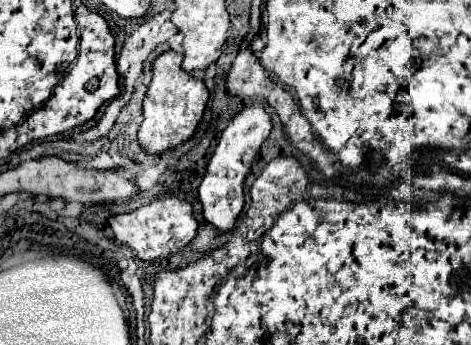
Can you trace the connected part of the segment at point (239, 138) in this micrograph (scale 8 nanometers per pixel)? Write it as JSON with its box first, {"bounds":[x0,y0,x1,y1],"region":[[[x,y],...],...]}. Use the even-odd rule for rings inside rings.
{"bounds":[200,104,272,230],"region":[[[252,104],[240,110],[232,122],[226,126],[226,130],[220,136],[220,142],[208,162],[206,176],[200,184],[200,202],[202,202],[202,214],[206,222],[214,224],[218,230],[230,230],[242,212],[244,206],[244,180],[252,172],[254,158],[260,154],[262,144],[266,142],[268,134],[272,130],[272,120],[266,114],[262,104]]]}

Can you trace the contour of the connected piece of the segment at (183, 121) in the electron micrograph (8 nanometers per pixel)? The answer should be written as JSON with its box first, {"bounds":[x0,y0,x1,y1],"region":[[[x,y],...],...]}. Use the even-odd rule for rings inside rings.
{"bounds":[138,50,210,156],"region":[[[174,50],[158,56],[152,72],[154,76],[144,98],[144,122],[138,130],[138,142],[144,152],[158,156],[184,144],[194,136],[198,124],[202,122],[210,92],[202,80],[196,80],[182,70],[182,54],[176,54]]]}

